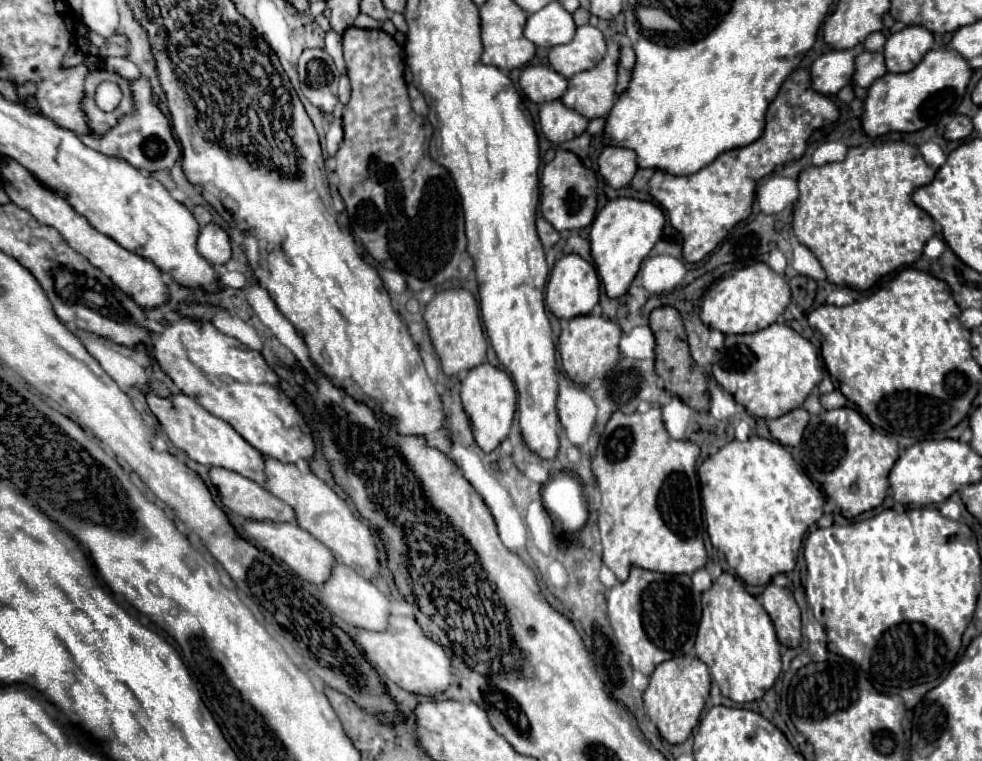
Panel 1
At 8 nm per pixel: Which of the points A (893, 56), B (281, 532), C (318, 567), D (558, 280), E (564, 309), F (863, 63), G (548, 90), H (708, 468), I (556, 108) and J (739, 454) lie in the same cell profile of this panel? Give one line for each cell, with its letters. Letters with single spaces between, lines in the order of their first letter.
A
B C
D E
F
G
H J
I

